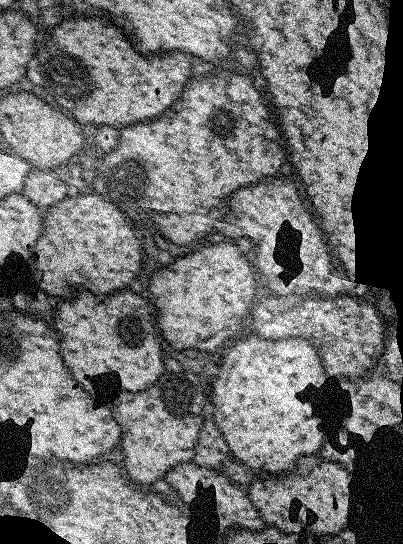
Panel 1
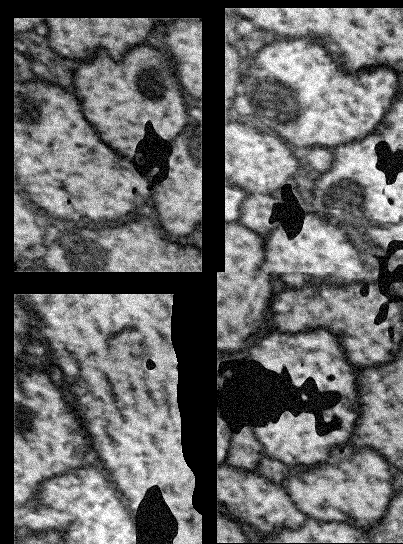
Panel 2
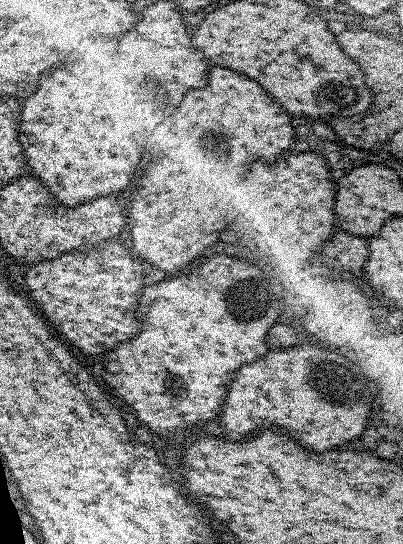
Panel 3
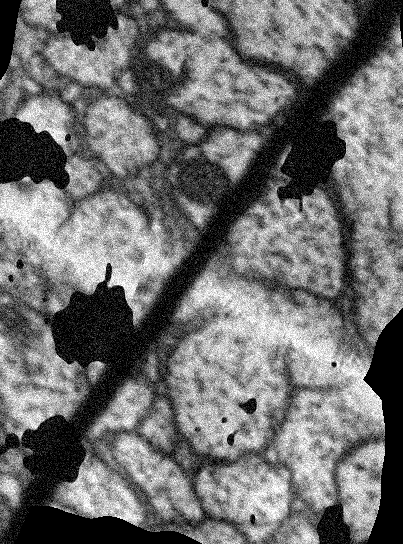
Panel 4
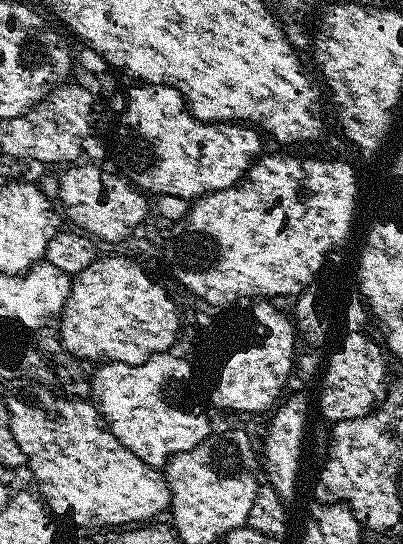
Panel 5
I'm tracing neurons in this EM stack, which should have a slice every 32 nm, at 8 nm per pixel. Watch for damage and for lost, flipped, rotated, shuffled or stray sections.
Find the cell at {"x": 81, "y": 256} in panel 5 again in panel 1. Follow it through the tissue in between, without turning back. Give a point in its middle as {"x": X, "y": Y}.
{"x": 43, "y": 186}

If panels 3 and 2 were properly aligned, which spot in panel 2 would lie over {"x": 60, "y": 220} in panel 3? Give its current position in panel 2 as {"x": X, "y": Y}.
{"x": 338, "y": 320}

